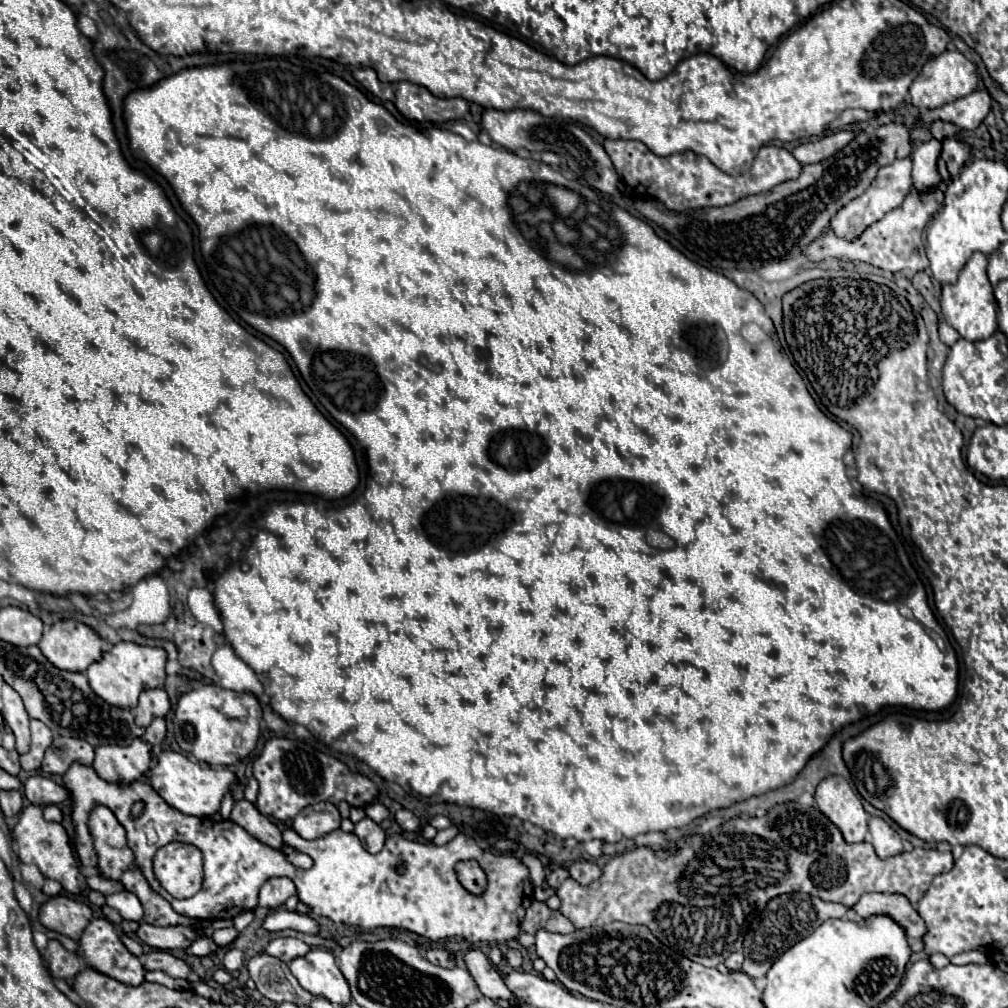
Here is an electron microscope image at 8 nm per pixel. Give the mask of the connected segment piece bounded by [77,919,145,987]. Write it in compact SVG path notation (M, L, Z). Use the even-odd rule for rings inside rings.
M93 919L87 929L83 931L81 939L79 939L79 947L77 947L77 955L83 957L83 961L93 967L95 971L103 973L103 975L109 975L125 985L131 985L131 987L137 987L145 981L145 969L143 969L143 963L141 959L137 959L135 955L131 955L127 951L127 947L121 943L115 927L107 921L107 919Z

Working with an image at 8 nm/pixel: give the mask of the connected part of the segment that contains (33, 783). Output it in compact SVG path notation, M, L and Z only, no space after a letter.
M35 775L35 777L29 777L25 781L25 797L33 803L33 805L59 805L63 801L69 799L69 791L65 791L63 785L43 777L43 775Z

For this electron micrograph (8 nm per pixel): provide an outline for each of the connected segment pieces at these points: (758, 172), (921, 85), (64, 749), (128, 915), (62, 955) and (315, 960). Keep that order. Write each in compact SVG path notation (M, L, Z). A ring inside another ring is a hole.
M605 141L605 151L615 163L617 173L625 181L627 189L633 195L649 195L659 199L671 211L687 211L697 207L723 207L731 205L747 195L759 195L761 191L773 189L777 183L785 183L797 179L801 173L801 163L783 147L765 145L757 153L753 167L745 175L727 175L717 169L707 157L697 155L693 151L683 151L667 157L653 155L641 141Z
M945 51L939 57L925 63L921 73L913 81L909 93L911 93L911 103L917 109L937 109L937 107L943 107L945 103L951 103L955 99L961 99L961 97L973 93L975 89L977 89L975 65L971 61L967 61L965 55L959 51Z
M55 737L55 743L51 745L51 749L45 753L41 771L47 773L57 773L57 775L65 775L65 771L71 767L71 763L79 761L81 765L91 767L93 763L93 747L81 739L73 739L73 737Z
M129 891L107 895L107 905L113 907L115 911L119 911L119 915L129 921L141 921L141 917L143 917L143 907L141 907L137 895L133 895Z
M49 941L43 959L55 979L73 979L81 971L81 961L75 953L67 951L59 941Z
M311 949L307 955L293 959L289 969L301 987L313 997L323 997L329 1003L343 1007L351 1003L349 983L345 983L335 955L329 949Z

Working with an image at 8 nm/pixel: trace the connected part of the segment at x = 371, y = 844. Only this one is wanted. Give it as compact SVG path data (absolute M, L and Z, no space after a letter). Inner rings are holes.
M369 817L361 819L355 825L355 835L361 839L361 843L365 845L365 849L369 853L379 853L385 845L385 831L375 821L371 821Z

